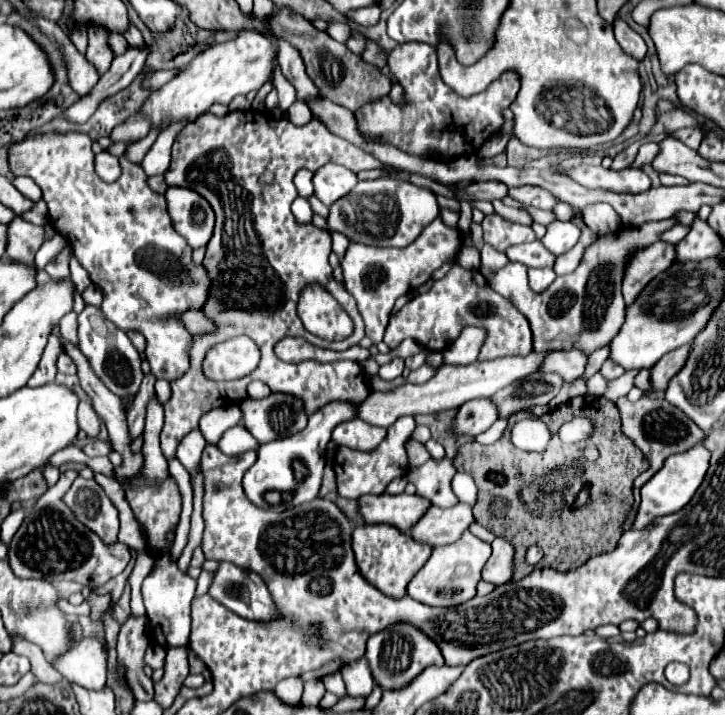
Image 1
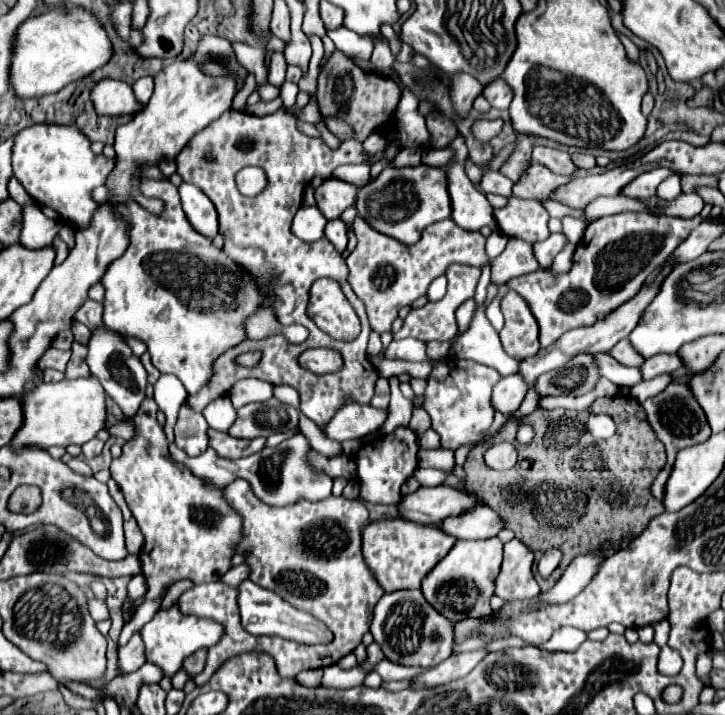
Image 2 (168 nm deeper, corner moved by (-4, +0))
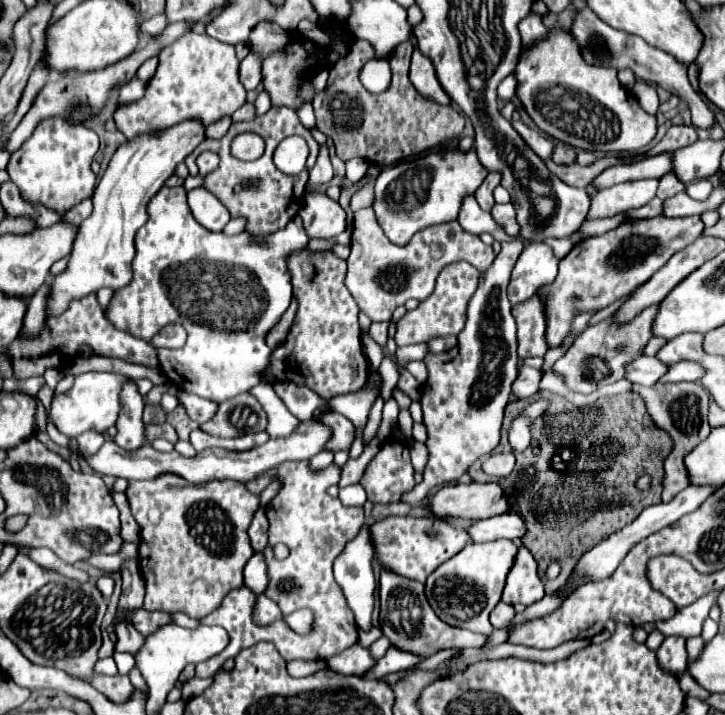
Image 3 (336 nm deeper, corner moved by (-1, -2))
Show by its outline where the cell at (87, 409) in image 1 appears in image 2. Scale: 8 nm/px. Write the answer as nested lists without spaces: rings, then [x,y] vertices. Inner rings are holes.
[[[130,421],[117,423],[115,427],[111,427],[111,429],[109,429],[109,433],[111,433],[113,437],[117,437],[117,439],[123,439],[123,441],[128,441],[135,434],[135,426]]]

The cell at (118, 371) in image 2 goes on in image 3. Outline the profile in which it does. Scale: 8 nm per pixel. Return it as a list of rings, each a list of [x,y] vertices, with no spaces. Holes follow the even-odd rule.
[[[126,379],[126,387],[122,387],[122,411],[118,415],[118,435],[114,441],[126,449],[134,451],[144,445],[144,423],[142,423],[144,401],[138,395],[138,385],[134,379]]]

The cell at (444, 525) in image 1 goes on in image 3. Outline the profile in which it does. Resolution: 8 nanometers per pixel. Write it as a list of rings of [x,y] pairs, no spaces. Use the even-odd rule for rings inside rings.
[[[512,511],[502,513],[502,515],[494,515],[490,519],[474,521],[468,527],[468,535],[474,543],[496,541],[496,539],[520,539],[524,533],[526,533],[524,521]]]

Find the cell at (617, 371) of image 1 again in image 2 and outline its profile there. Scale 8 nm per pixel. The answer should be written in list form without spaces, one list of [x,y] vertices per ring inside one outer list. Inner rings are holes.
[[[629,339],[619,341],[609,353],[611,353],[615,359],[623,361],[623,365],[641,365],[641,363],[645,361],[641,353],[637,355],[637,351],[635,351],[635,347],[629,343]]]

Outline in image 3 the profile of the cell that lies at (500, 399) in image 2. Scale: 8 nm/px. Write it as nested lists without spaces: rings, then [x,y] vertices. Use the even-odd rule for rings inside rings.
[[[522,367],[518,371],[518,377],[514,381],[514,387],[512,387],[512,393],[518,397],[518,399],[528,399],[532,395],[538,393],[538,383],[542,379],[542,373],[540,369],[532,369],[532,367]]]

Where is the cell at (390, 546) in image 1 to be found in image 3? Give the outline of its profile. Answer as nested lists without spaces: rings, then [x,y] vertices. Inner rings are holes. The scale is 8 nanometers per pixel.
[[[386,517],[370,525],[372,543],[376,549],[376,559],[382,569],[394,571],[406,579],[414,579],[424,583],[426,577],[444,561],[454,557],[468,541],[468,533],[464,529],[454,529],[448,521],[436,517]]]

